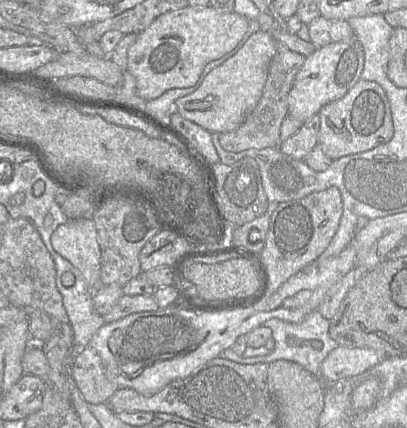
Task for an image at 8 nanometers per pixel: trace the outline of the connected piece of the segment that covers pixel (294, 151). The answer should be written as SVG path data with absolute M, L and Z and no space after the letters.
M316 114L304 122L294 135L281 143L280 151L296 160L304 161L318 144L319 130L320 117Z

